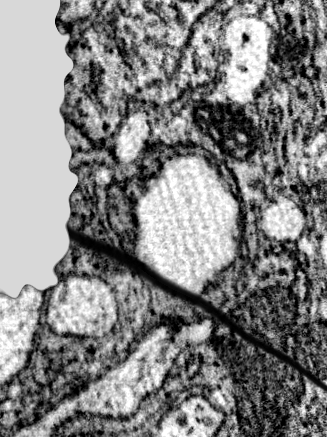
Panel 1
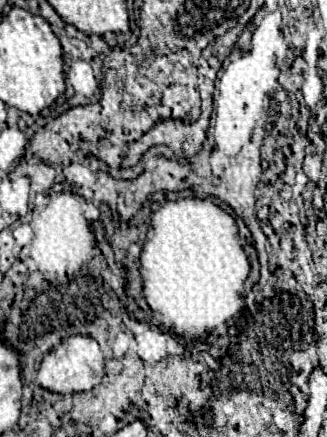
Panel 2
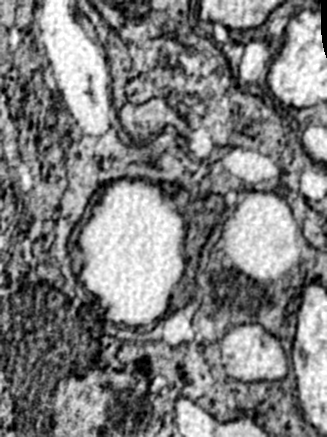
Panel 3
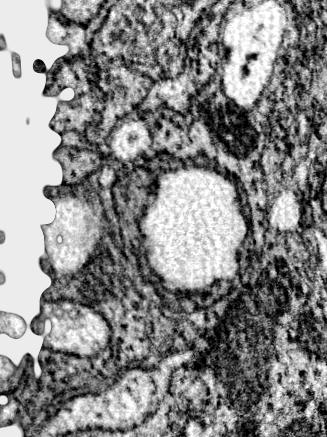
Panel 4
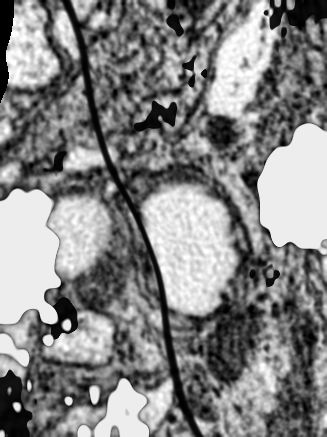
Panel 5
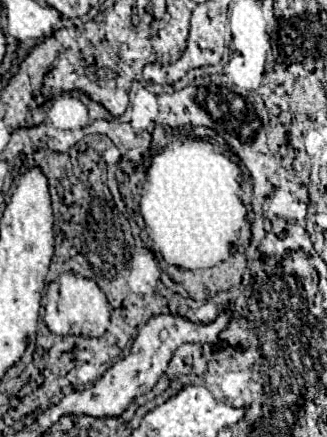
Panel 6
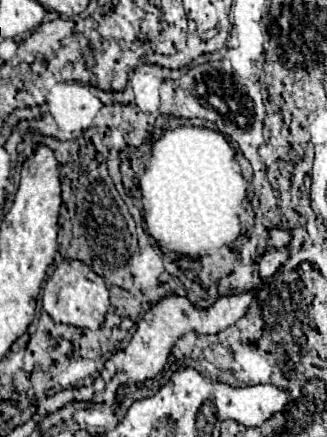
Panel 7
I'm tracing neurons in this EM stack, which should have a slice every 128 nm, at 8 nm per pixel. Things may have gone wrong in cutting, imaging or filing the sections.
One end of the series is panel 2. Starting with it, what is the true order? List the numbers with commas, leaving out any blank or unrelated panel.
2, 3, 5, 4, 1, 6, 7

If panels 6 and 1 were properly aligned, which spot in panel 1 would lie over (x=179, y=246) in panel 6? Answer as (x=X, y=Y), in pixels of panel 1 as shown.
(x=172, y=260)

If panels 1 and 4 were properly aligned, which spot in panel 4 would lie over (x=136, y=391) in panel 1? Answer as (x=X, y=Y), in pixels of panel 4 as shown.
(x=136, y=397)

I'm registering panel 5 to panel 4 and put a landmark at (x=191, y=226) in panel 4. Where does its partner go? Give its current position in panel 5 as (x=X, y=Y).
(x=179, y=230)

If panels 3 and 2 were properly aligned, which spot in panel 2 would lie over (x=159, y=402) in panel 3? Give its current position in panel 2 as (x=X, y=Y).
(x=171, y=405)

